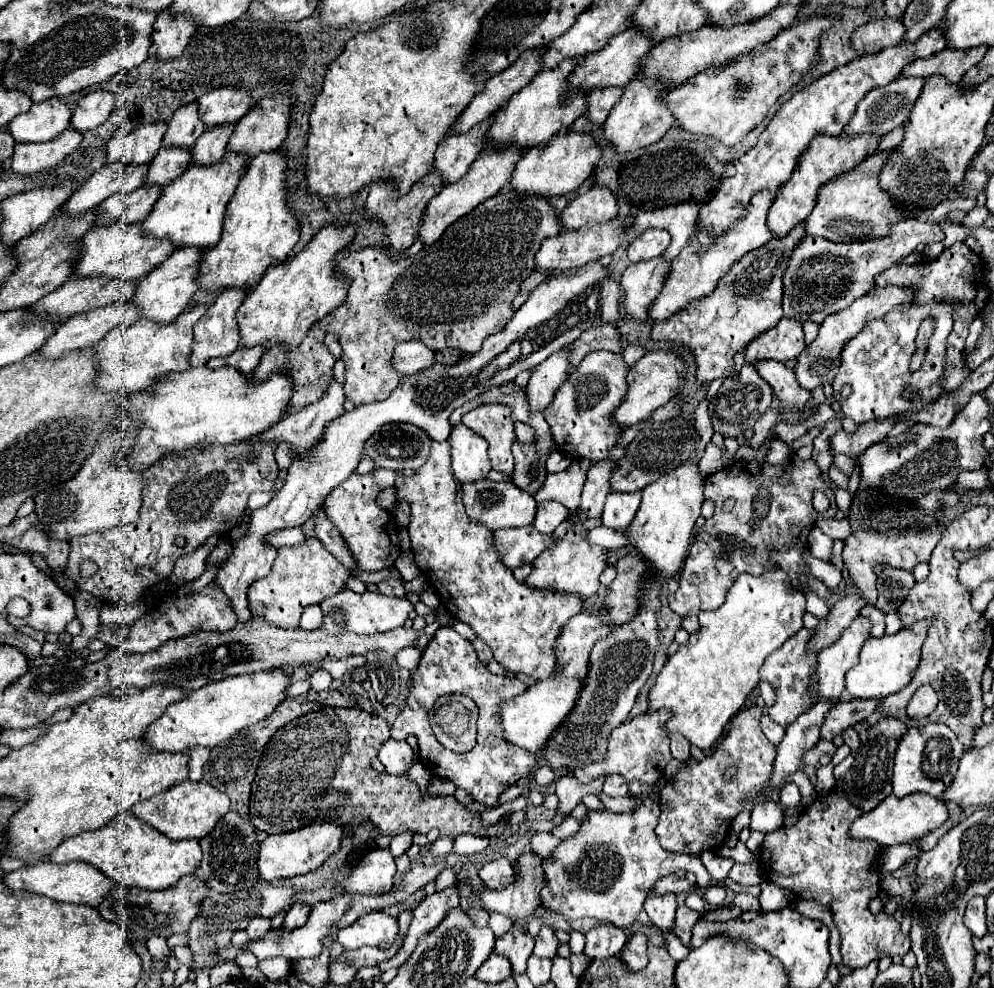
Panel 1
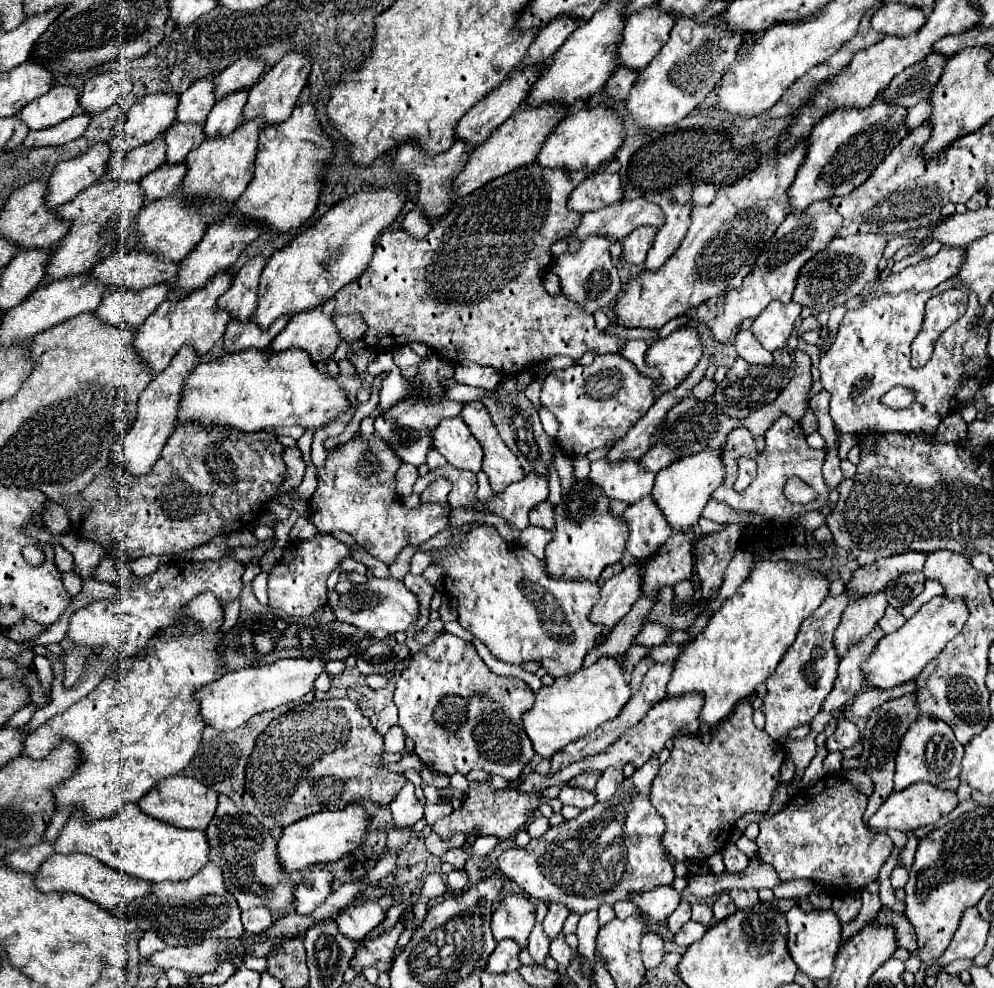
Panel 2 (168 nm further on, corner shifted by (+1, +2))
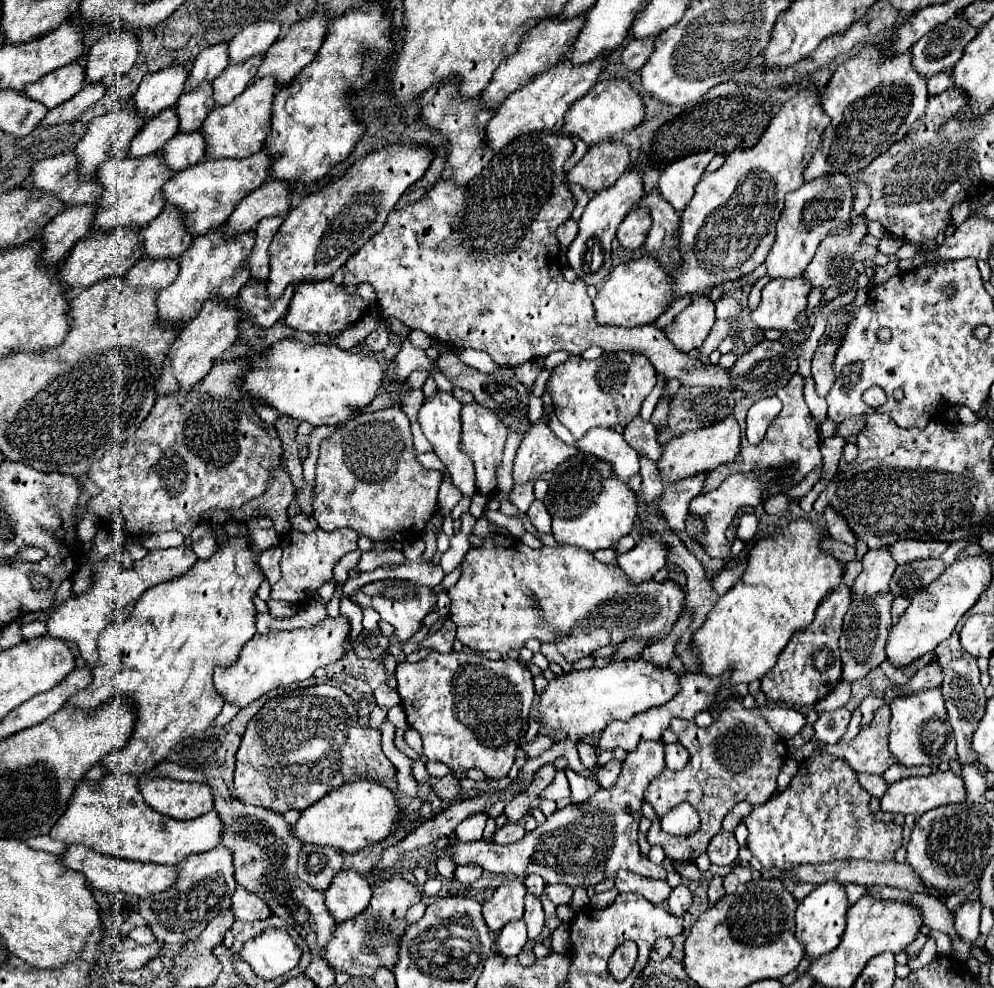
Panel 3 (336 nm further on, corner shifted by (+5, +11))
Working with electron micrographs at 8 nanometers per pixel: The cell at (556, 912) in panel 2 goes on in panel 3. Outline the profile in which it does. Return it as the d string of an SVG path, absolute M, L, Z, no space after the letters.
M563 883L549 885L549 887L545 889L545 893L547 893L547 897L553 901L553 905L567 905L567 903L571 901L571 895L573 895L573 891L571 891L567 885L563 885Z

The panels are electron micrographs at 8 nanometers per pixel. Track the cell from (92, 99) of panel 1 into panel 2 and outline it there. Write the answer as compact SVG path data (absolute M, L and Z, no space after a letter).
M125 70L97 72L85 80L85 88L79 98L79 104L85 112L97 114L107 110L119 98L127 96L131 88L133 88L131 76Z

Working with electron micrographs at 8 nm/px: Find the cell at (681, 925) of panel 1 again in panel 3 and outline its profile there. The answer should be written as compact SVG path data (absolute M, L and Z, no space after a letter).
M679 885L671 891L671 895L667 899L667 905L669 905L669 911L673 915L683 915L691 907L691 901L693 901L691 891L685 885Z

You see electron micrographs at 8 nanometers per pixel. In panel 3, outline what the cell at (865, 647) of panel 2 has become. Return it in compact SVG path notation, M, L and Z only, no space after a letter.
M889 591L887 595L881 595L875 599L865 599L865 601L855 599L851 603L849 611L845 613L843 631L839 637L841 663L843 663L841 681L847 681L847 683L861 681L869 675L869 671L873 671L885 661L885 643L891 629L891 601L893 601L893 593Z

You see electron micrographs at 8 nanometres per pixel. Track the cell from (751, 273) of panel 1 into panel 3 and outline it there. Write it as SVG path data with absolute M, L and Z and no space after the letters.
M827 175L823 179L815 179L811 183L803 183L797 191L789 193L785 197L785 209L777 223L777 235L775 243L765 259L767 265L767 277L785 277L795 279L803 275L805 267L811 263L819 243L831 233L833 227L839 227L843 223L849 223L851 219L851 207L853 207L853 191L849 185L849 179L845 175Z

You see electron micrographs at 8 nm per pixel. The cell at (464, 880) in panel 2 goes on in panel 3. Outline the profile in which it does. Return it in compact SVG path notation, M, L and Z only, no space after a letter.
M459 865L459 867L455 867L455 875L453 875L453 877L455 877L459 883L469 885L469 883L477 881L477 879L481 877L481 873L483 873L483 869L481 869L479 865Z

